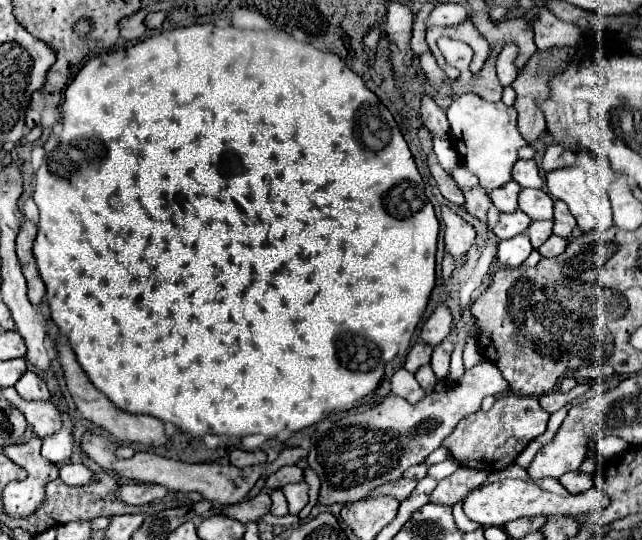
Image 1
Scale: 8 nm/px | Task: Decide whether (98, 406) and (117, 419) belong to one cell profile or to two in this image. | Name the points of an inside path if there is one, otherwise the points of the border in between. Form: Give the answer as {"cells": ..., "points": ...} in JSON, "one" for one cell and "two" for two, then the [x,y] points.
{"cells":"one","points":[[107,411]]}

